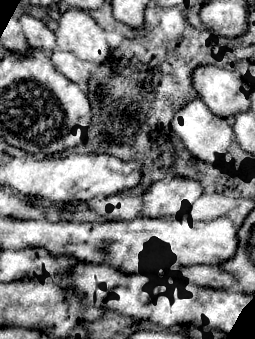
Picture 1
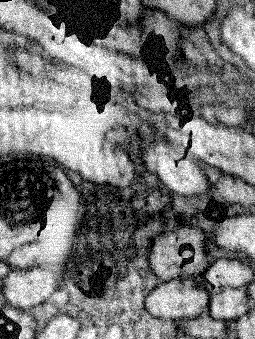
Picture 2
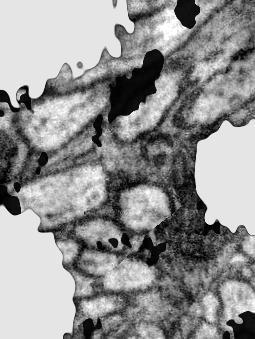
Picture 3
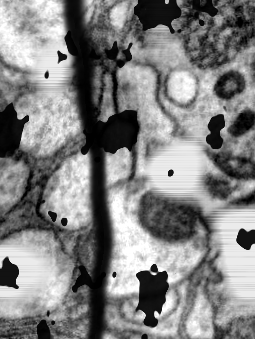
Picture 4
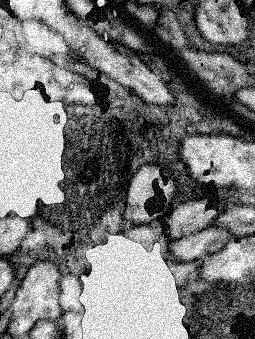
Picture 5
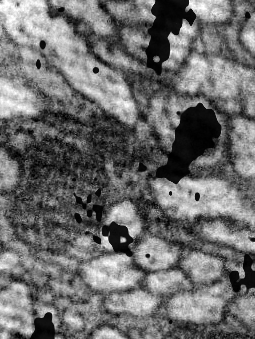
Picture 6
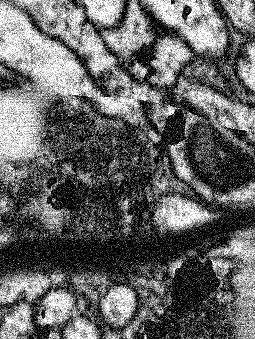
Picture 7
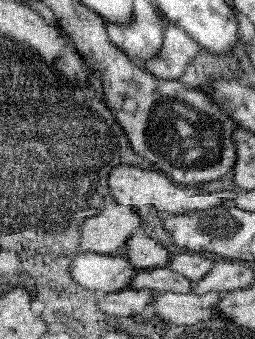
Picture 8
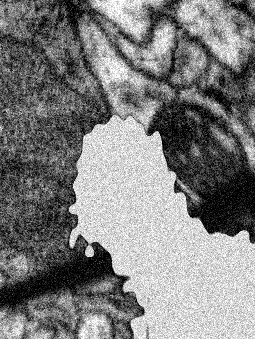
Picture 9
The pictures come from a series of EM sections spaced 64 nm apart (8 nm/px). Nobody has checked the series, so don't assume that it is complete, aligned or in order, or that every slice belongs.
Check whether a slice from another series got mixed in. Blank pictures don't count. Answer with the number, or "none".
4

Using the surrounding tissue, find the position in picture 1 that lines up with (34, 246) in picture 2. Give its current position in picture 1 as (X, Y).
(60, 69)

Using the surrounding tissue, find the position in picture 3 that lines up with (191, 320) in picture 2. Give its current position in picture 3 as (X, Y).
(100, 295)

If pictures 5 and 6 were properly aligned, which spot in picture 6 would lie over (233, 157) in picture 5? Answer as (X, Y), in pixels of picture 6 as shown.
(217, 199)

